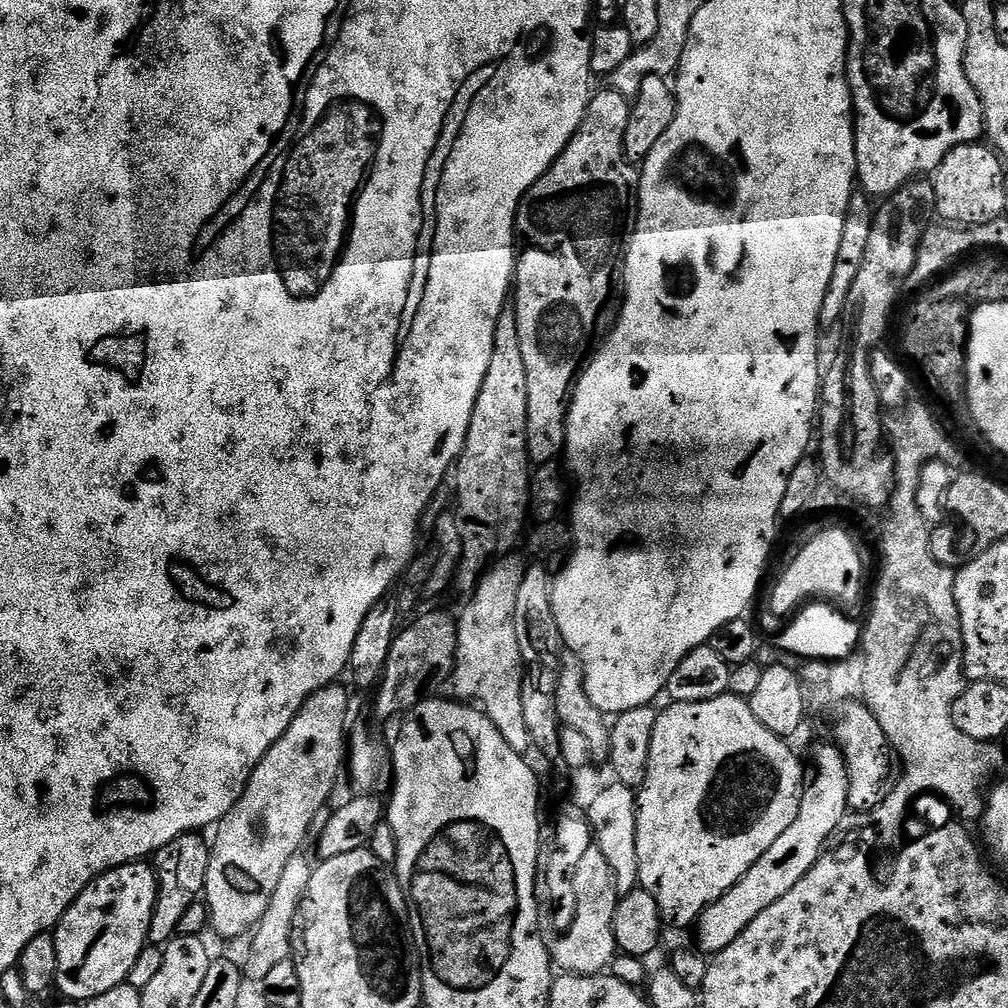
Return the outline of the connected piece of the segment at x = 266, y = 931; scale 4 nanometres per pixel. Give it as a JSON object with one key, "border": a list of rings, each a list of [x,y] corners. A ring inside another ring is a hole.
{"border":[[[304,850],[296,852],[290,858],[290,862],[286,862],[286,866],[282,869],[282,878],[262,914],[259,924],[251,933],[252,945],[248,948],[248,961],[243,961],[242,972],[247,979],[249,976],[252,982],[259,982],[262,978],[266,978],[266,973],[274,966],[278,966],[278,962],[291,957],[294,918],[298,914],[300,899],[304,896],[314,867],[313,857],[311,855],[308,857],[306,853],[307,851]]]}

